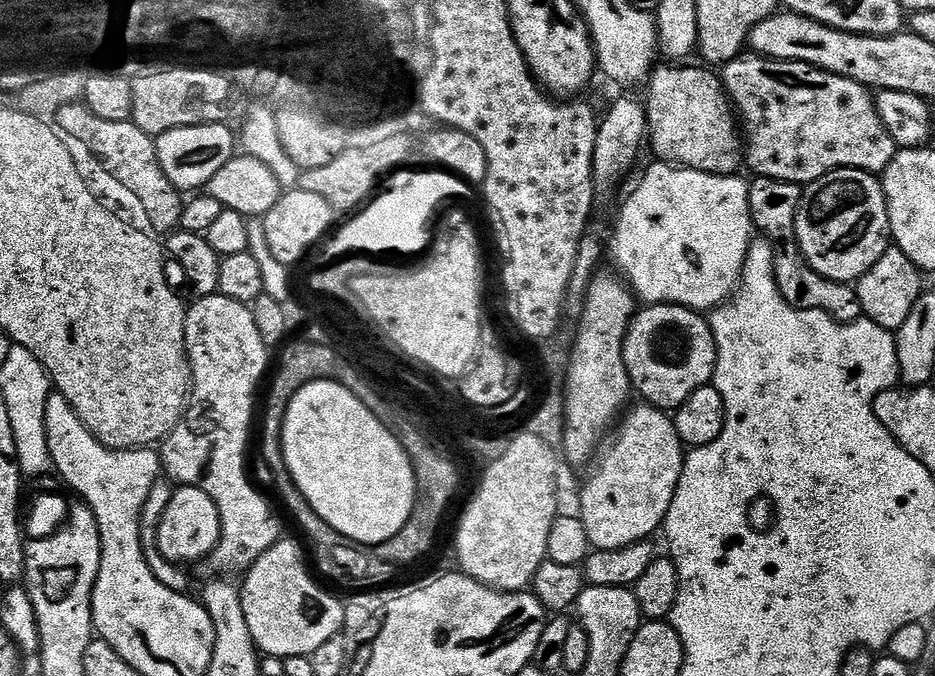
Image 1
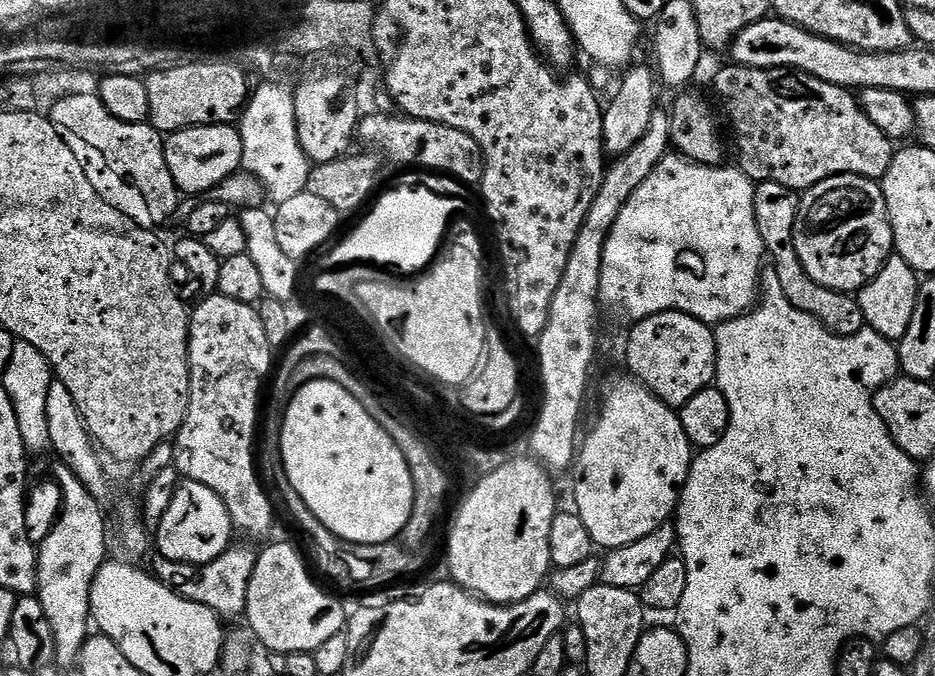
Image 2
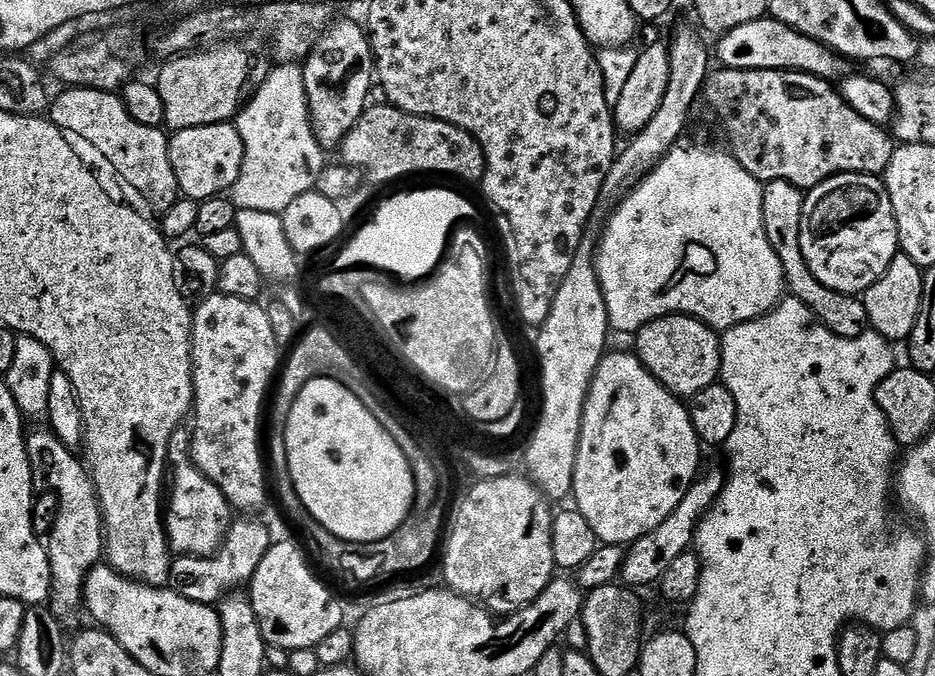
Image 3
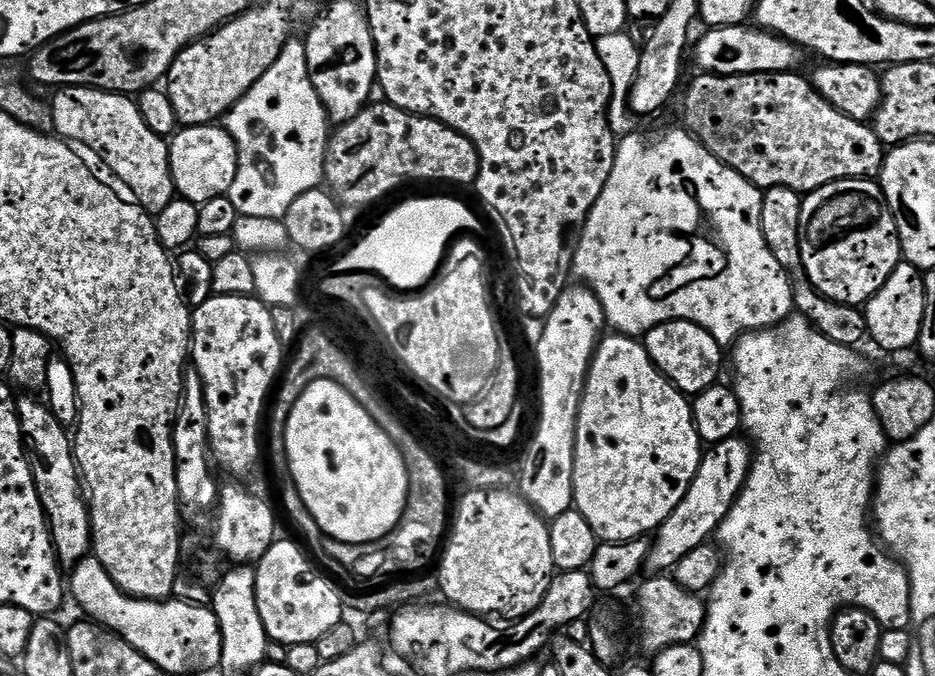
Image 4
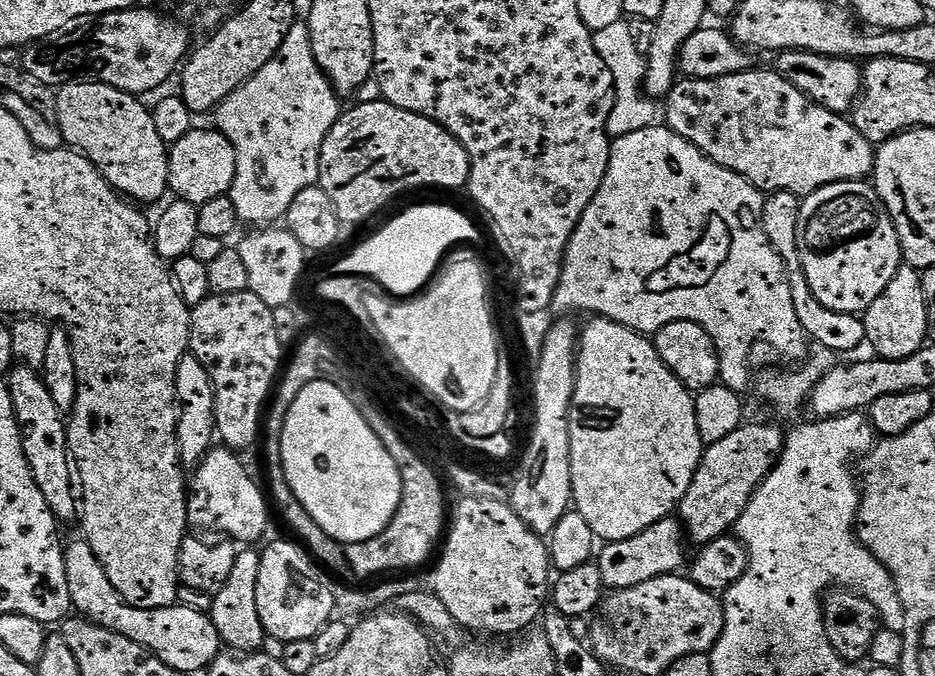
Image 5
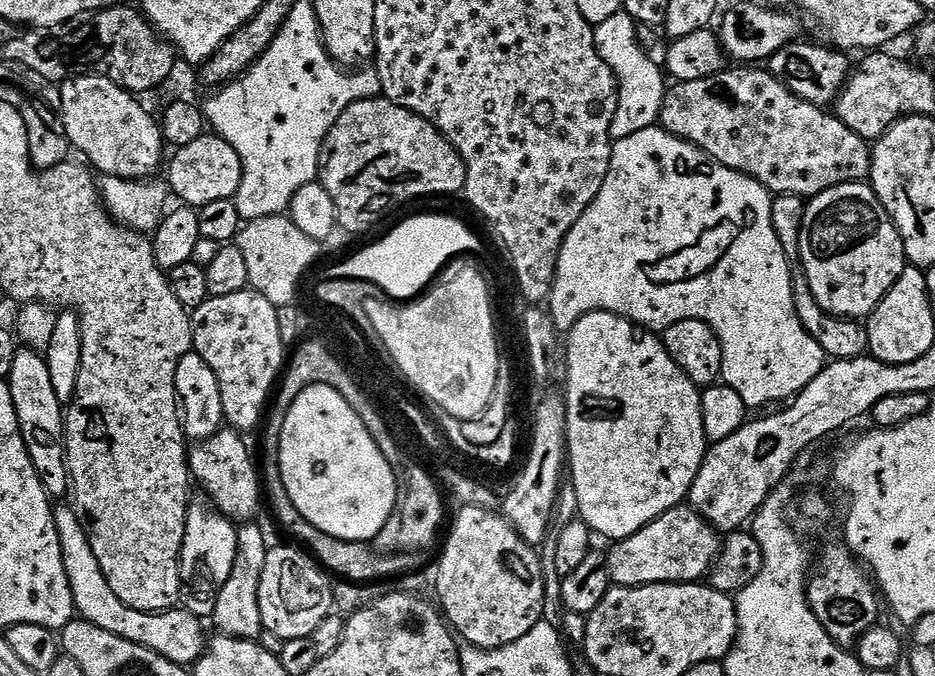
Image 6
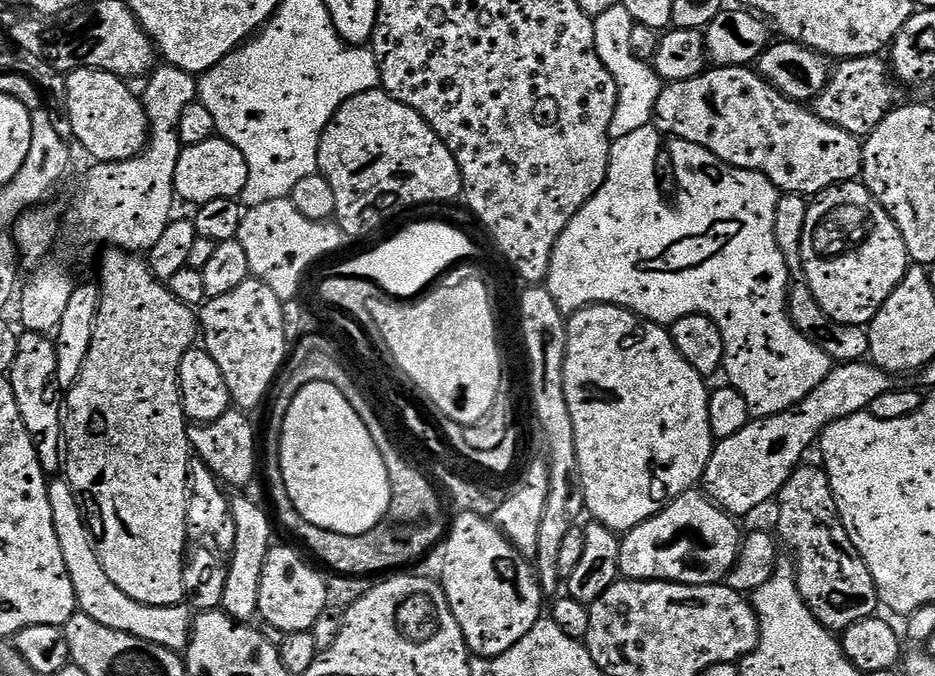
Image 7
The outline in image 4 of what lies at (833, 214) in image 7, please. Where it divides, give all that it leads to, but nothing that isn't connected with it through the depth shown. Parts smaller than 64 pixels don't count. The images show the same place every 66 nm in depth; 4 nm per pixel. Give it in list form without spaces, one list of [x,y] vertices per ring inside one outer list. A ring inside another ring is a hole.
[[[875,179],[839,180],[807,193],[803,197],[800,219],[800,266],[812,287],[828,300],[839,304],[863,306],[882,290],[882,285],[902,262],[900,236],[890,206],[884,201],[884,189]]]

